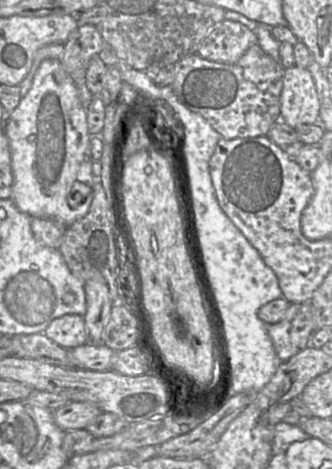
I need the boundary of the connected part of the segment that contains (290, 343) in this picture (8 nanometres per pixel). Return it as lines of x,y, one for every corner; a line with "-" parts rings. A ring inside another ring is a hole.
310,302
289,304
283,319
267,325
267,332
281,362
307,348
313,333

